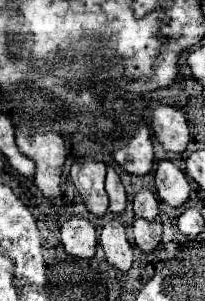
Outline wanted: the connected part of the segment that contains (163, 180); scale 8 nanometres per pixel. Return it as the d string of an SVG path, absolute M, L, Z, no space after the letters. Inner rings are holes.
M161 161L155 171L157 195L171 207L181 207L189 199L189 181L185 173L171 161Z

